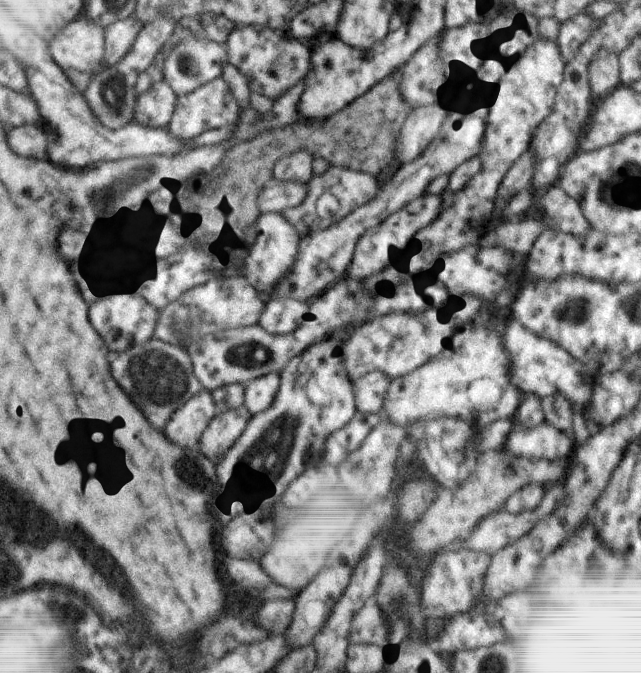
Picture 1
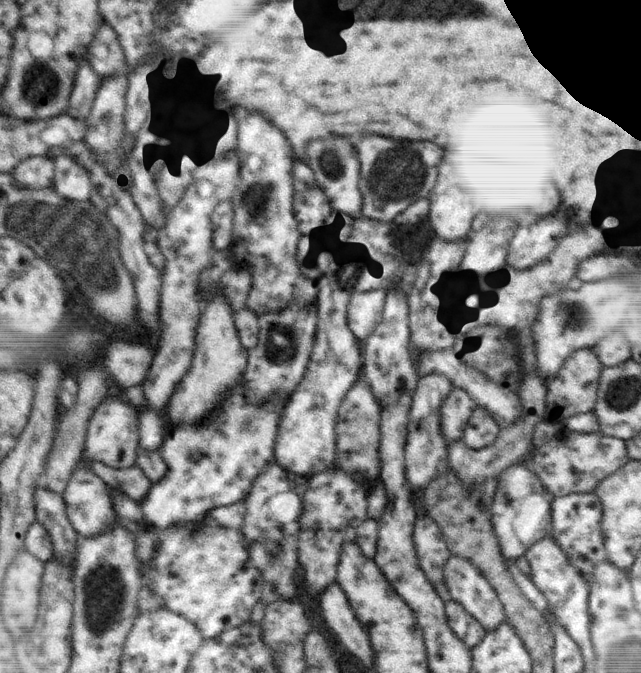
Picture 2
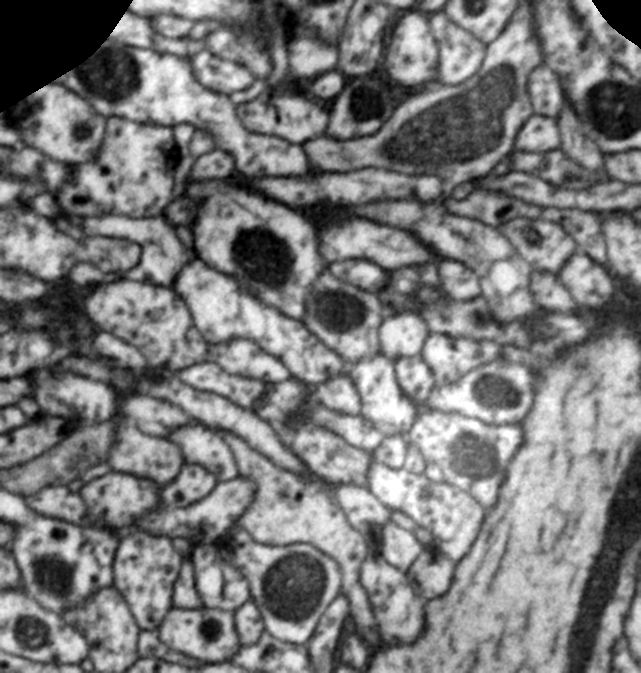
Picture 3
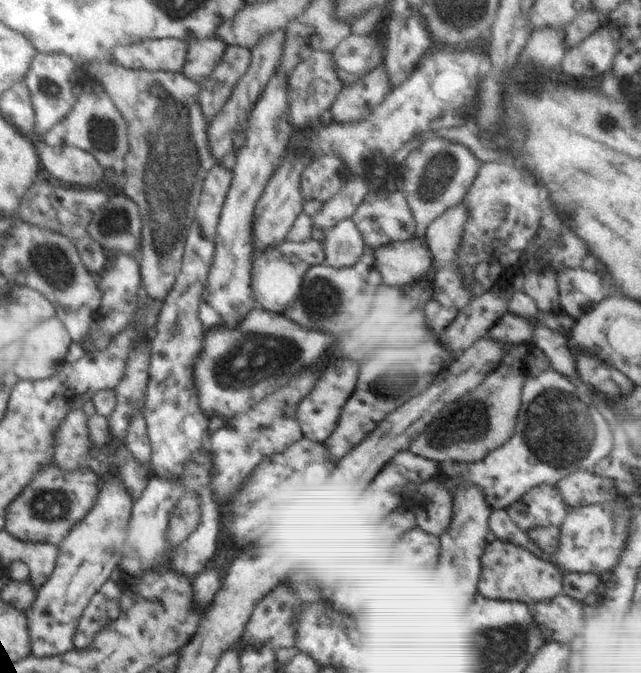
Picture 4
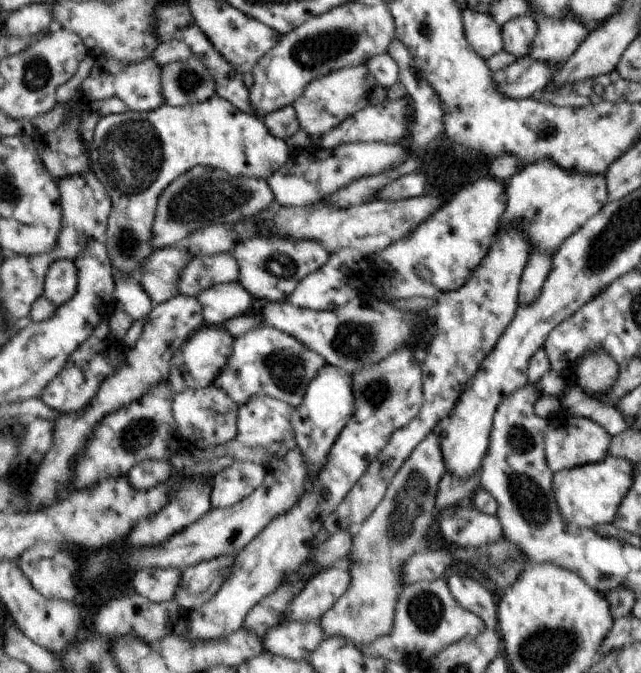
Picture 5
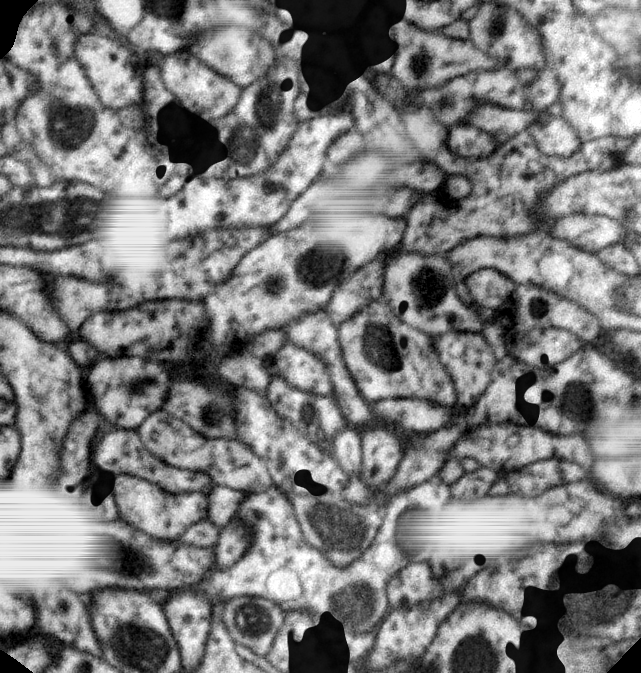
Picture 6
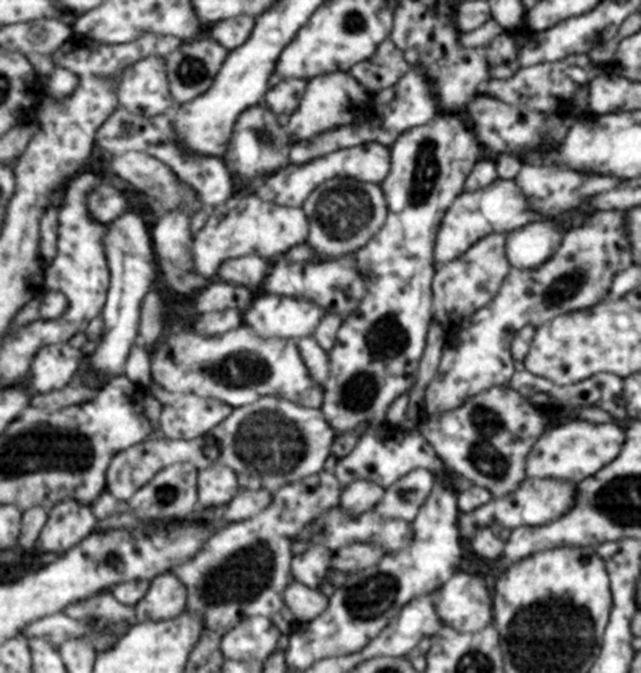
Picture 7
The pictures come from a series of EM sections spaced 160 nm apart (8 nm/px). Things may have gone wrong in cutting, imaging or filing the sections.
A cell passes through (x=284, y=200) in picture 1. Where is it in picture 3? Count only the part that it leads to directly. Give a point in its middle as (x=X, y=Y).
(x=199, y=445)

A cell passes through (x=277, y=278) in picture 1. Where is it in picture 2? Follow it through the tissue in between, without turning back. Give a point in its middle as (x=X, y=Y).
(x=502, y=406)

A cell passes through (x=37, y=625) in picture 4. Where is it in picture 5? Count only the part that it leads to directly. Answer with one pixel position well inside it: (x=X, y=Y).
(x=612, y=243)

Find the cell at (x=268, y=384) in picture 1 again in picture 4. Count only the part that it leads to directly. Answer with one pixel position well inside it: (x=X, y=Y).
(x=341, y=244)

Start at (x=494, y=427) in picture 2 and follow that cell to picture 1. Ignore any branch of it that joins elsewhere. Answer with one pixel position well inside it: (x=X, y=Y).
(x=299, y=168)

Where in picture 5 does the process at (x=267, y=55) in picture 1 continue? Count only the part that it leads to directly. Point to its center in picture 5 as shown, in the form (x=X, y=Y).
(x=244, y=41)

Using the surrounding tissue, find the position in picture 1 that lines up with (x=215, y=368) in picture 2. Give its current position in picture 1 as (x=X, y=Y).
(x=410, y=400)

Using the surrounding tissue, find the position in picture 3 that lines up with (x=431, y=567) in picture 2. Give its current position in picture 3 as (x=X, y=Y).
(x=72, y=398)

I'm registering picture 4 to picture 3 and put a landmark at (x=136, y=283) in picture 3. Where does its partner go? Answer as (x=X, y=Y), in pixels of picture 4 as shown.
(x=217, y=499)

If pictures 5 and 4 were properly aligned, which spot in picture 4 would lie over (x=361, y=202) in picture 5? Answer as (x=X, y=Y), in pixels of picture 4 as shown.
(x=339, y=476)

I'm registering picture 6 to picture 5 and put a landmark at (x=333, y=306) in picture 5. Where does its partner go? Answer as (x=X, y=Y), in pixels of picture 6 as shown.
(x=291, y=352)

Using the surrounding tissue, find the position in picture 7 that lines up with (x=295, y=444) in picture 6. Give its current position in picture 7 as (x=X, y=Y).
(x=270, y=238)

